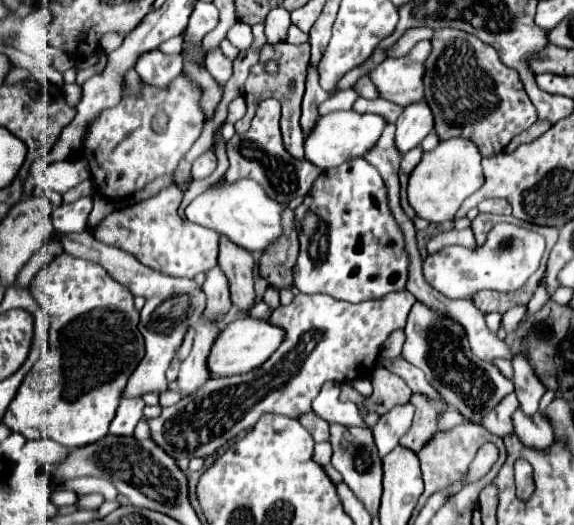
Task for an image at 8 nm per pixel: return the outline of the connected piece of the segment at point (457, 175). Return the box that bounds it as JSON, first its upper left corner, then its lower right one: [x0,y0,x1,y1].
[408,138,484,222]

